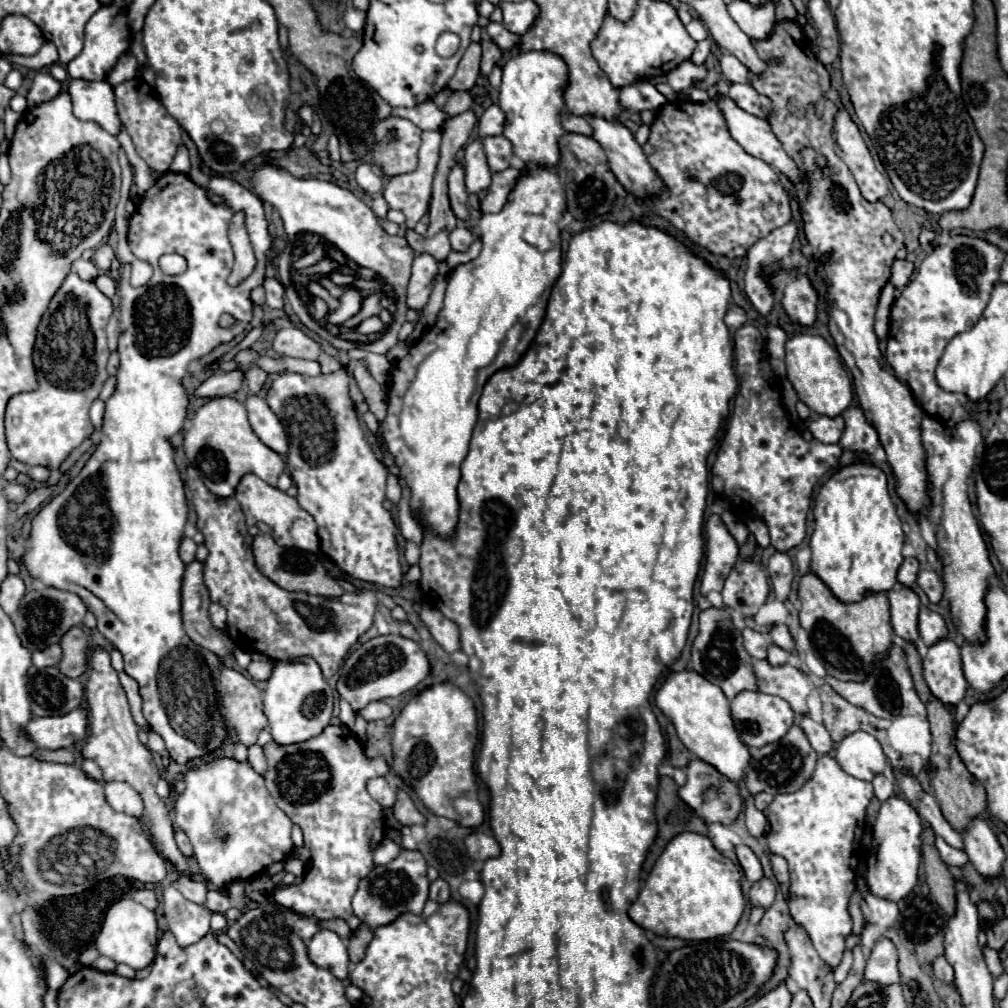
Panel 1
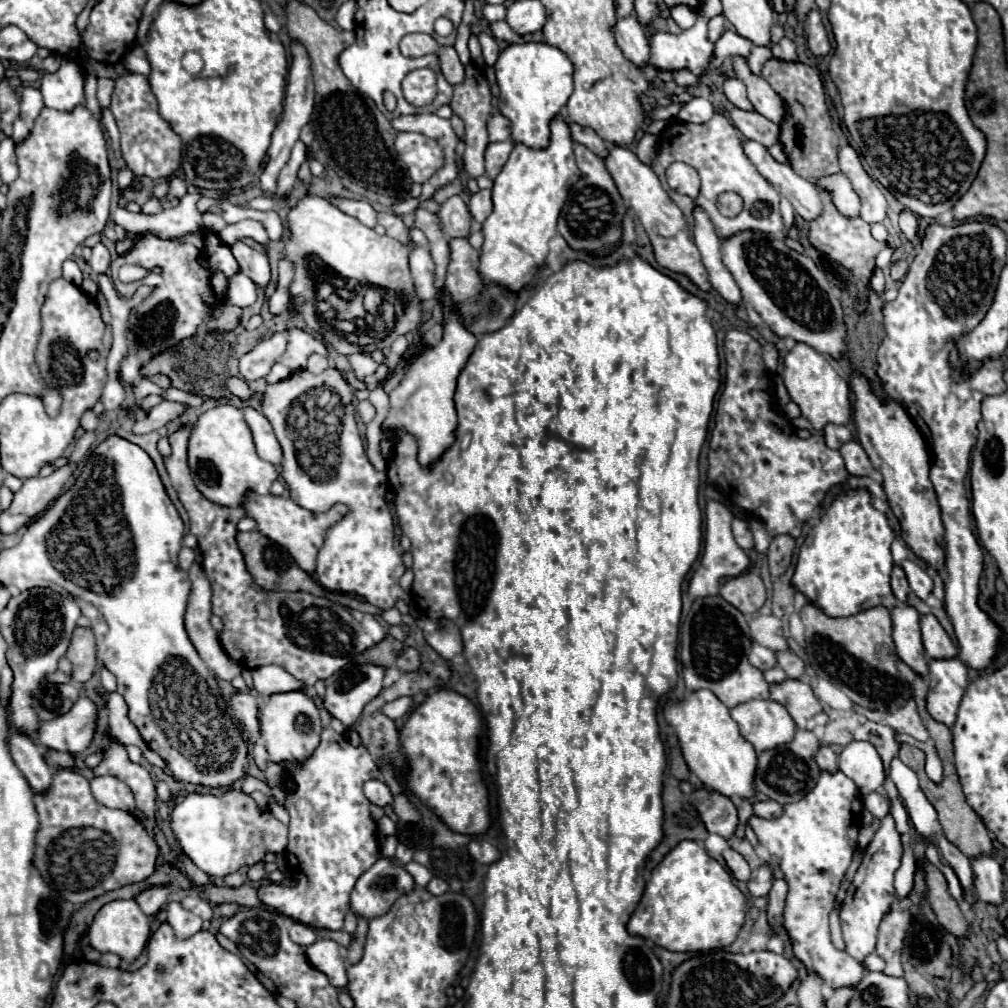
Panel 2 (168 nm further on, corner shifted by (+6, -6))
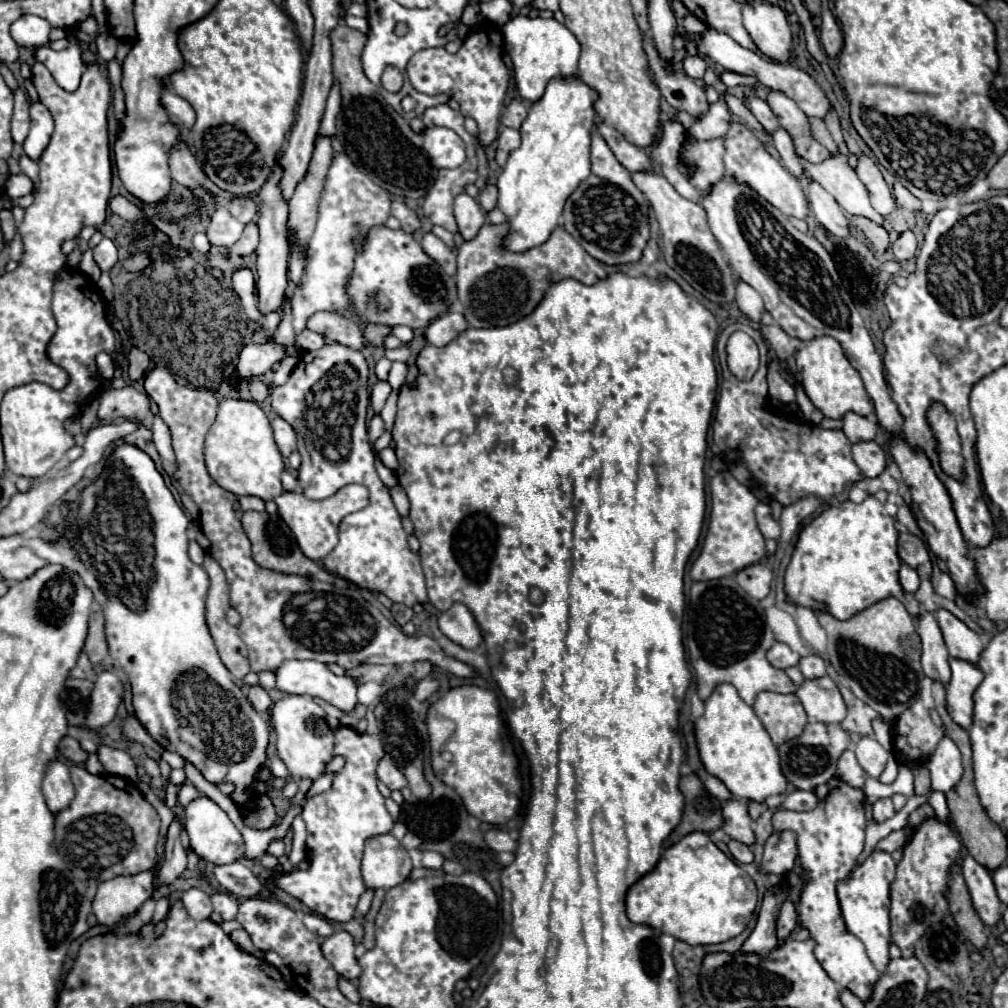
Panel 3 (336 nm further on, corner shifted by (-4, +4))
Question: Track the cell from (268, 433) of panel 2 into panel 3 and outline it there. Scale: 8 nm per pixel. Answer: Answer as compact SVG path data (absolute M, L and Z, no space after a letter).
M276 417L272 421L272 431L274 431L274 441L276 441L282 457L288 459L288 455L292 451L296 451L296 433L294 433L292 425L286 423L282 417Z

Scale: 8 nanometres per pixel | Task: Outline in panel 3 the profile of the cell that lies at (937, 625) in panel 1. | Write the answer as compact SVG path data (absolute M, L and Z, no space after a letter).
M938 609L936 619L938 619L940 631L944 635L944 643L948 647L950 657L968 659L970 663L976 663L982 653L980 637L946 609Z

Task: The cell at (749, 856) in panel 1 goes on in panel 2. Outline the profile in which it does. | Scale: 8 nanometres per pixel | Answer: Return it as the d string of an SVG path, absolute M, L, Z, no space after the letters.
M726 849L726 851L722 853L722 857L724 857L726 865L730 867L732 875L734 875L738 881L748 881L748 879L750 879L750 867L748 867L746 859L744 859L740 853L736 853L734 849Z

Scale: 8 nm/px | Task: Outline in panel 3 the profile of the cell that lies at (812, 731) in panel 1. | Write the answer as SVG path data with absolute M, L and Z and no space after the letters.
M846 749L846 751L840 755L840 759L838 759L838 777L844 779L846 783L852 783L854 787L860 787L860 789L864 787L866 773L864 773L862 767L858 765L852 749Z

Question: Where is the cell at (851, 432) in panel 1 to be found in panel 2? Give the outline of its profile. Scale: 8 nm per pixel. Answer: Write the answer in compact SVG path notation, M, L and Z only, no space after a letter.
M848 441L846 445L840 447L840 455L846 463L846 469L850 475L858 475L858 477L868 477L874 467L870 465L870 459L866 455L866 451L862 449L862 445L858 441Z

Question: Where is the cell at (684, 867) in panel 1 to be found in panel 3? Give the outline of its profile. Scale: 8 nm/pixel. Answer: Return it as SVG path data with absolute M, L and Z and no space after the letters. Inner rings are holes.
M696 831L696 833L688 833L676 845L668 847L664 851L664 855L660 857L656 869L650 871L648 875L644 875L636 885L630 887L630 891L626 895L626 913L632 923L654 927L680 941L686 941L688 945L712 945L712 943L728 941L746 929L746 925L752 919L752 913L756 909L756 899L758 899L756 885L748 877L748 873L744 873L730 857L726 857L710 841L710 837L706 833ZM736 877L742 877L746 881L748 893L744 895L744 899L742 897L736 899L732 893L732 881Z

